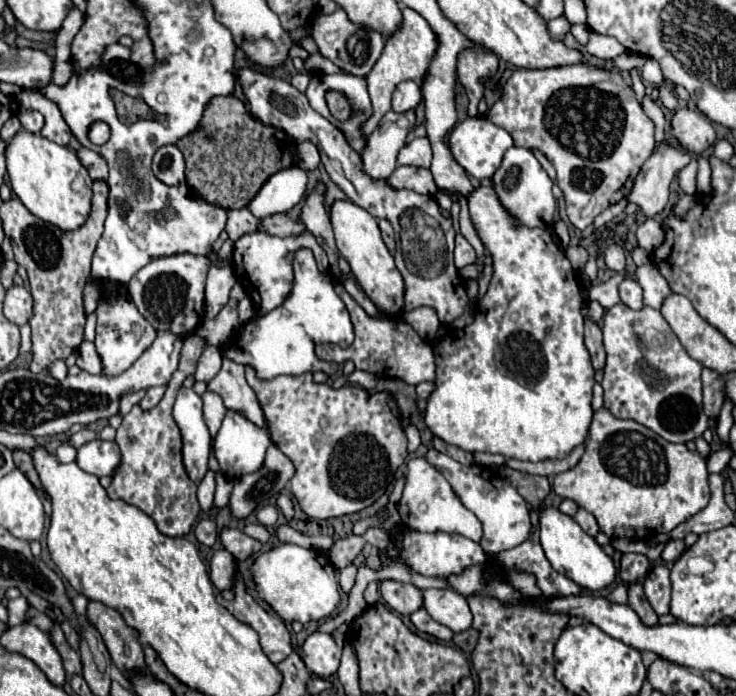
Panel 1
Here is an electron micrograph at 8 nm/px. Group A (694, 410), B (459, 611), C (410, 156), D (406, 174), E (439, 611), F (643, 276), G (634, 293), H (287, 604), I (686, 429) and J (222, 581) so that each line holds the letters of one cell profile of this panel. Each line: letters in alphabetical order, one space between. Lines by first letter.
A I
B E
C
D
F
G
H
J

